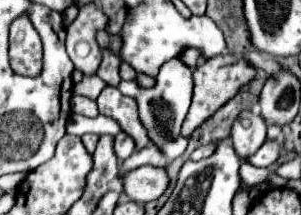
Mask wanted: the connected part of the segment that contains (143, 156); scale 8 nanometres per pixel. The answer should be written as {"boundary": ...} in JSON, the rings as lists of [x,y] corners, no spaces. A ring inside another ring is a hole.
{"boundary":[[[147,145],[145,149],[141,151],[135,151],[127,161],[123,161],[121,165],[120,174],[125,174],[141,165],[155,165],[155,167],[165,167],[167,165],[167,159],[165,155],[161,155],[161,151],[157,151],[157,147],[153,145]]]}

